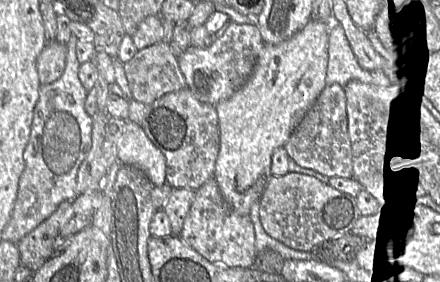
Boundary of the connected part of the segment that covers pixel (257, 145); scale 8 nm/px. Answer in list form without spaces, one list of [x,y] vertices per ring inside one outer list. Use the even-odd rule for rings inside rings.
[[[310,20],[288,40],[275,45],[264,44],[253,73],[246,83],[231,97],[215,105],[219,122],[220,148],[213,178],[224,199],[239,215],[250,214],[252,204],[259,200],[272,177],[273,152],[285,145],[293,130],[326,86],[328,36],[329,22]]]

